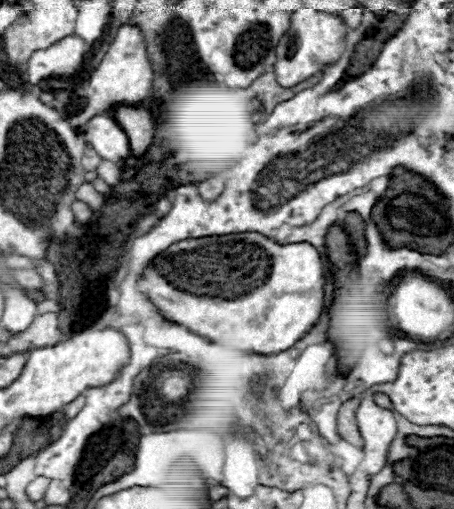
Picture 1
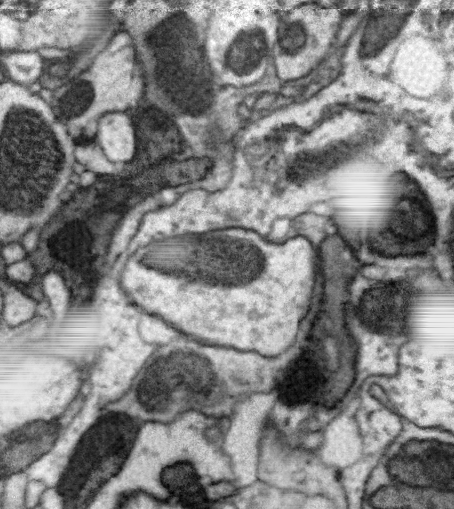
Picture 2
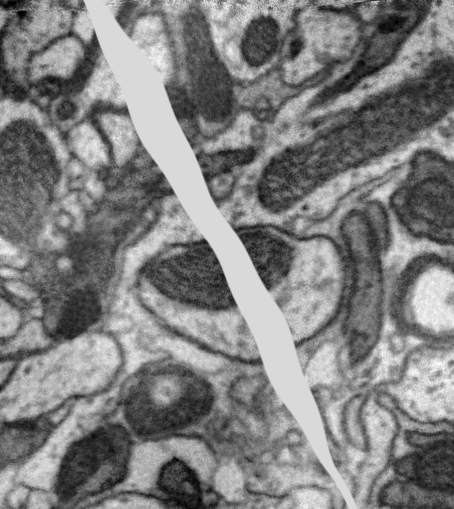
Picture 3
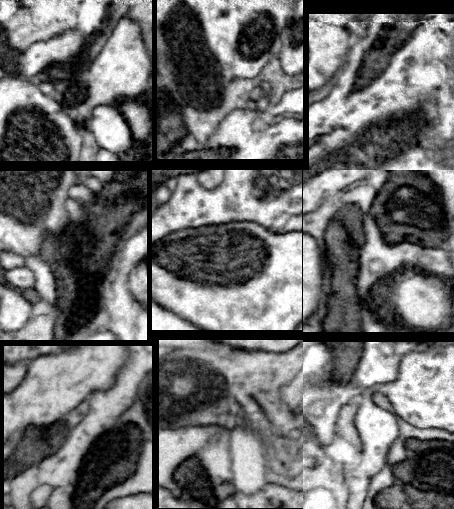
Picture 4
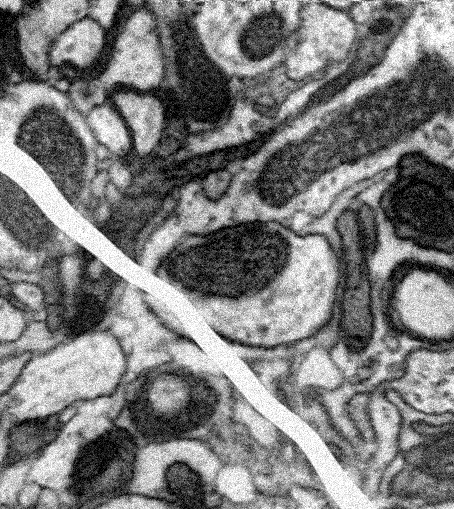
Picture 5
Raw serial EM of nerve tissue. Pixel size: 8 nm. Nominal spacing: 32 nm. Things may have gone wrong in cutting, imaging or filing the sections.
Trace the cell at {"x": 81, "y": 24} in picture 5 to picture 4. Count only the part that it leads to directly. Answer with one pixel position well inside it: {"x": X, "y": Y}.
{"x": 64, "y": 49}

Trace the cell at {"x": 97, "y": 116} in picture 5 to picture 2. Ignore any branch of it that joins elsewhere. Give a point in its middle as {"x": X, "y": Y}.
{"x": 117, "y": 133}

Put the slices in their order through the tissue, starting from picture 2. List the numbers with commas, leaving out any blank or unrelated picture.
2, 4, 1, 3, 5

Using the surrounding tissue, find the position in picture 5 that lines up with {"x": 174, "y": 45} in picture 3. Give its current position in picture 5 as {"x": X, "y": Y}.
{"x": 162, "y": 47}

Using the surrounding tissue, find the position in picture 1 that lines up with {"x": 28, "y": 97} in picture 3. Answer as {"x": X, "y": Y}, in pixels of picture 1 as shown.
{"x": 32, "y": 95}

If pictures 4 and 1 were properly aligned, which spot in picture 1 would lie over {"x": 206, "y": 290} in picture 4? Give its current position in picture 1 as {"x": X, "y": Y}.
{"x": 207, "y": 300}

